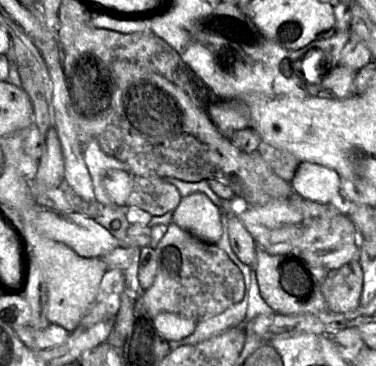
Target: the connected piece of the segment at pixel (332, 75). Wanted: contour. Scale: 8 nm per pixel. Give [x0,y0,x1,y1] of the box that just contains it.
[306,65,359,99]

